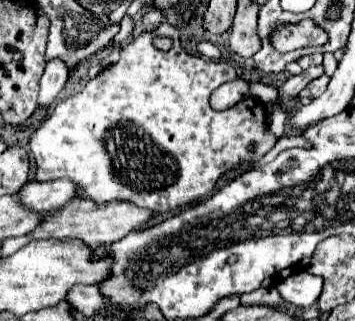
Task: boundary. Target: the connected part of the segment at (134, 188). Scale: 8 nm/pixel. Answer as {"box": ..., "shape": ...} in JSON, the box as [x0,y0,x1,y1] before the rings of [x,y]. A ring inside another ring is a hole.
{"box":[30,23,276,213],"shape":[[[162,23],[160,27],[156,27],[156,30],[152,32],[143,32],[137,37],[133,38],[130,43],[126,43],[122,49],[120,49],[120,61],[102,69],[94,79],[90,79],[86,83],[86,87],[78,93],[72,93],[68,99],[60,101],[52,113],[44,119],[42,127],[38,127],[32,137],[30,137],[30,149],[34,153],[34,159],[36,159],[36,173],[34,173],[34,179],[36,181],[52,181],[52,179],[70,179],[72,183],[76,183],[76,187],[80,187],[80,199],[90,199],[94,201],[96,205],[104,205],[104,203],[112,203],[112,201],[130,201],[130,203],[136,203],[136,207],[144,207],[144,209],[150,209],[150,211],[156,211],[156,213],[168,213],[168,211],[176,211],[180,207],[186,207],[186,205],[194,205],[198,203],[200,199],[204,197],[210,197],[218,179],[228,173],[230,169],[234,169],[236,165],[240,165],[242,161],[258,161],[262,159],[276,143],[276,137],[268,131],[268,123],[266,123],[266,111],[264,111],[264,105],[252,97],[244,97],[240,103],[236,103],[234,107],[230,109],[224,109],[224,111],[214,111],[210,107],[210,95],[216,87],[220,87],[222,83],[226,81],[232,81],[236,79],[236,71],[230,63],[226,61],[204,61],[200,57],[192,57],[188,55],[182,45],[180,45],[180,31],[174,27],[174,25],[168,25],[168,23]],[[158,36],[172,37],[174,45],[168,53],[162,53],[158,51],[153,45],[153,39]],[[254,143],[254,151],[248,151],[248,145]]]}

